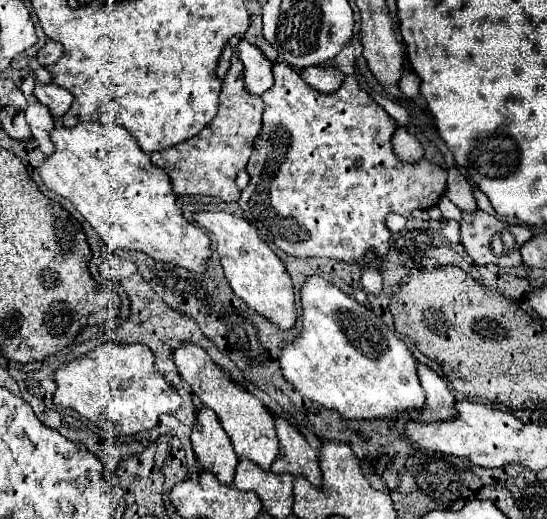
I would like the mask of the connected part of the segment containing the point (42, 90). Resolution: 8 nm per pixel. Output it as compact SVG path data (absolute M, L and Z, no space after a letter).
M35 84L33 94L41 104L51 110L53 118L61 118L73 104L71 92L67 88L59 88L57 84Z

